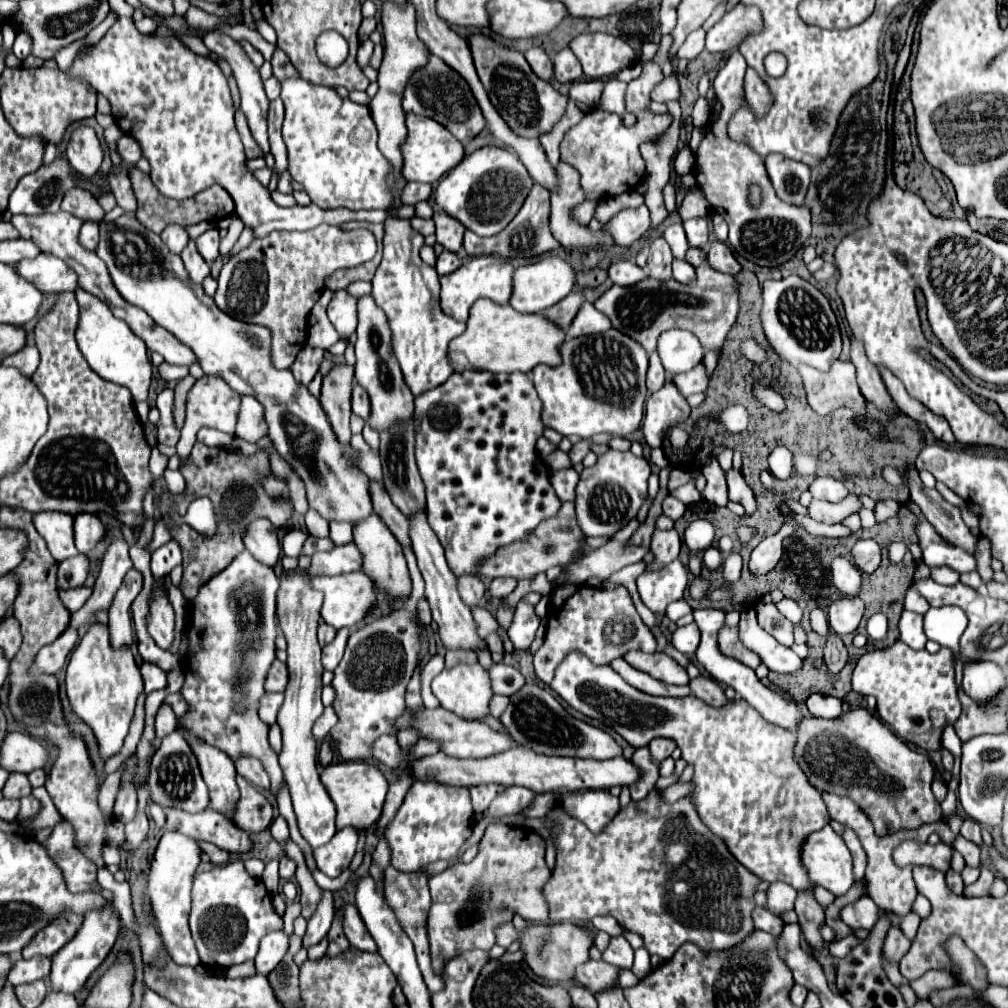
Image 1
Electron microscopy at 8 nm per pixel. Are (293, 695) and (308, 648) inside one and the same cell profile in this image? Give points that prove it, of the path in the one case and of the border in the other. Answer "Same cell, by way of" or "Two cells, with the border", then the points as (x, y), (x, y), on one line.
Same cell, by way of (295, 687)

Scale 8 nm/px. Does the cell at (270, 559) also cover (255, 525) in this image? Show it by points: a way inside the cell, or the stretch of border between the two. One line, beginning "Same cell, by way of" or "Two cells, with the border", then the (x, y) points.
Same cell, by way of (261, 542)

